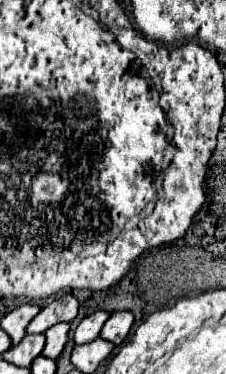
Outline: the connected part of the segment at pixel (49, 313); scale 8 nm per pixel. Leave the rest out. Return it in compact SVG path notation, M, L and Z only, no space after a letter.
M64 293L62 297L54 299L46 307L42 307L42 311L30 321L26 331L28 333L46 333L46 329L50 329L52 325L62 323L62 321L72 321L76 315L78 315L78 299L72 293Z

